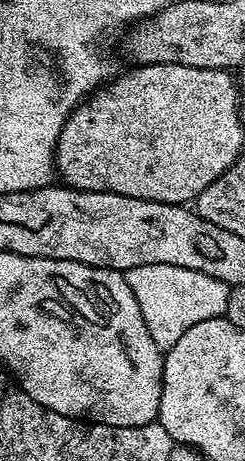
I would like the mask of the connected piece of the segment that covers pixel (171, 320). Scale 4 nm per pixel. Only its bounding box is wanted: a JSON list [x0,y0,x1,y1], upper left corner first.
[126,264,226,352]

